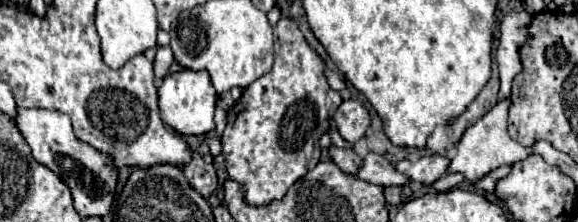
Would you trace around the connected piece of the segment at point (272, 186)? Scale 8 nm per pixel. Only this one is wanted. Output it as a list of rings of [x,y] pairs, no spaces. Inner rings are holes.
[[[281,18],[273,28],[273,70],[243,90],[239,102],[229,110],[229,122],[221,136],[227,174],[237,180],[249,204],[267,204],[283,198],[287,188],[303,178],[313,162],[315,144],[329,132],[331,116],[343,102],[325,78],[323,58],[309,46],[297,22]]]

